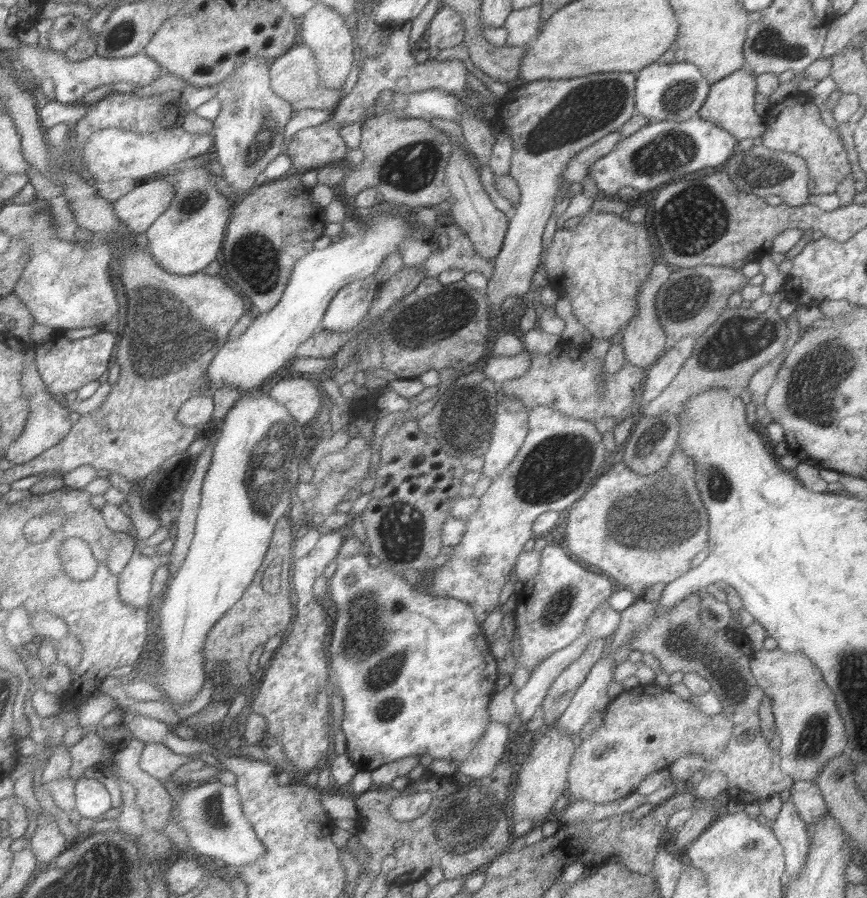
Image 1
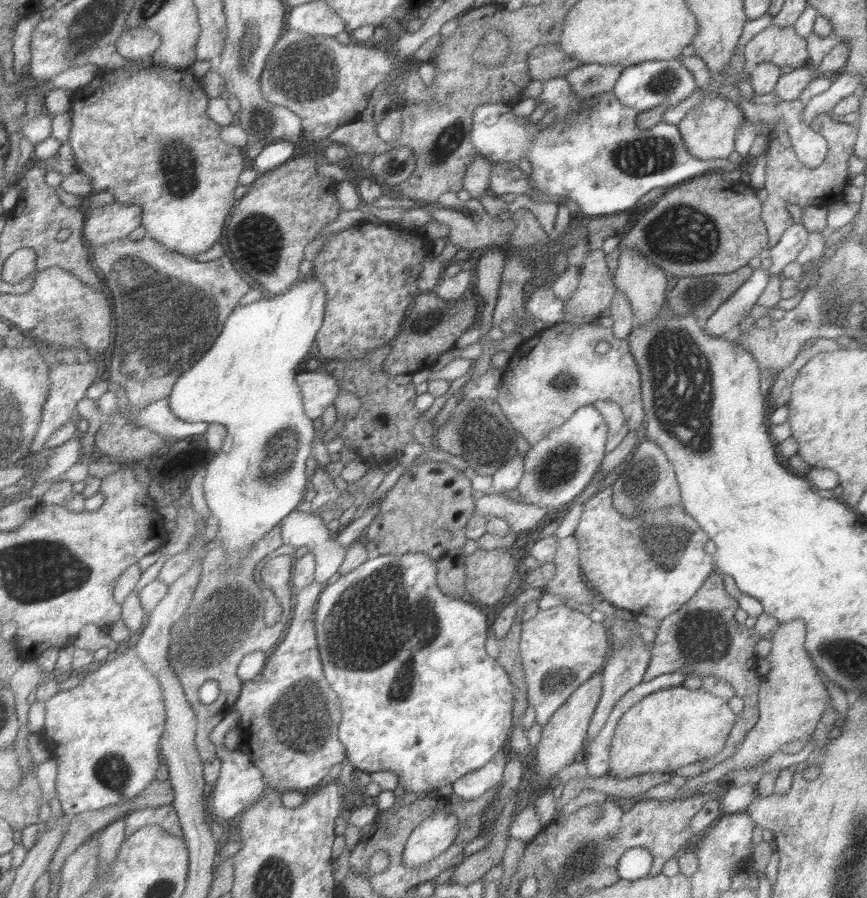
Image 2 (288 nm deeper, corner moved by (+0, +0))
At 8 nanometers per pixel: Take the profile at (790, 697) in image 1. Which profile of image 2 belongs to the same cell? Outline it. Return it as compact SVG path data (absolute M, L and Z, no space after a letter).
M789 620L789 622L777 624L777 628L773 628L771 652L767 656L771 670L767 676L763 676L765 680L761 680L759 694L757 694L759 696L759 720L745 736L737 754L719 762L711 770L703 772L695 778L689 778L689 782L683 788L679 788L677 794L679 792L687 794L687 792L693 792L697 786L707 786L707 784L719 782L721 776L725 776L727 772L733 772L735 768L743 768L749 764L755 766L761 760L771 758L775 752L779 754L779 750L793 740L805 740L805 738L811 740L813 738L813 730L817 728L817 722L821 720L821 714L825 712L825 704L829 702L829 696L823 686L823 680L815 674L817 670L815 670L813 658L805 650L805 638L807 638L807 626L803 620Z

